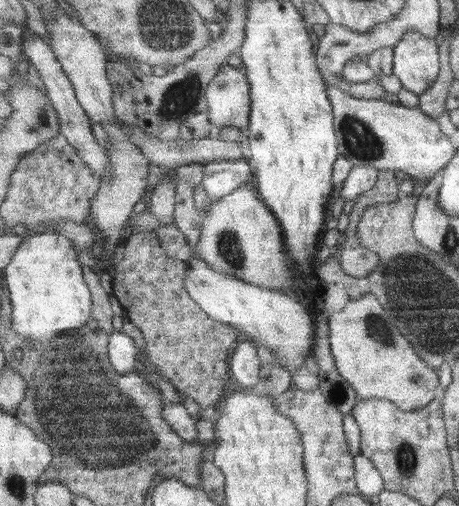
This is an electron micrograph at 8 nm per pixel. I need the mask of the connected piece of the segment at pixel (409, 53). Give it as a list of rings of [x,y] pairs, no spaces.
[[[409,31],[396,45],[395,75],[403,87],[422,96],[440,78],[441,39]]]

